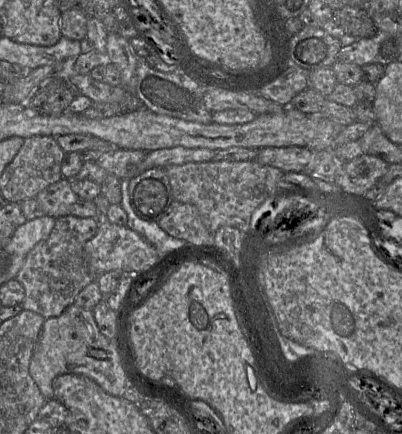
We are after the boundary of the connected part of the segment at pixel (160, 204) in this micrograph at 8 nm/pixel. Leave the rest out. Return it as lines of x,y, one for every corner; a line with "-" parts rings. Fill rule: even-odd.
153,167
136,173
129,180
129,196
140,218
158,222
174,200
166,169

